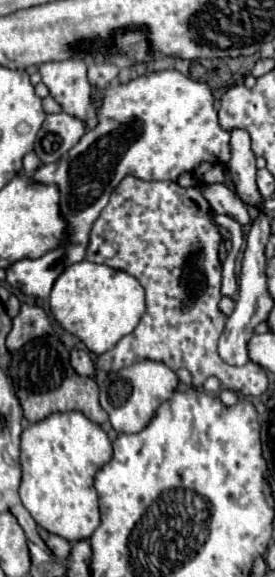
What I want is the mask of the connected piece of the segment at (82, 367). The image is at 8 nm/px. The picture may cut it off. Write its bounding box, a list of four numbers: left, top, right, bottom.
[71,349,95,377]

